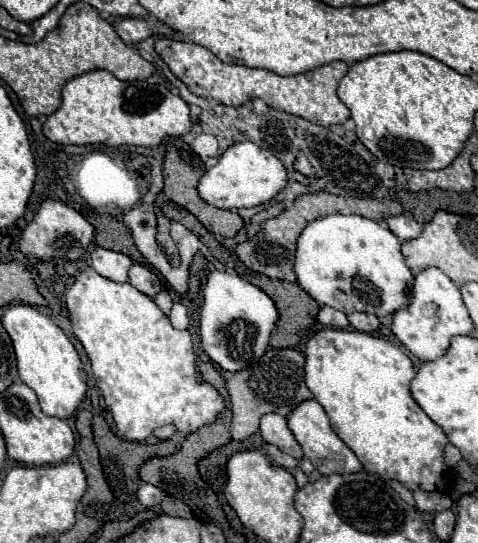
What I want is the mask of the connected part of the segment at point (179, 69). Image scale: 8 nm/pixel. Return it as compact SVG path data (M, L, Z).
M160 38L156 42L156 52L170 66L170 70L196 96L212 98L212 100L218 100L226 106L242 106L248 100L262 98L274 110L282 110L282 112L300 116L300 118L304 118L312 124L320 124L320 126L344 124L350 118L350 110L336 96L338 82L348 72L346 62L332 62L332 64L320 66L316 70L296 74L296 76L280 76L276 72L262 70L262 68L248 68L242 64L226 64L226 62L218 60L208 48L192 44L192 42L178 42L178 40L170 40L170 38Z

